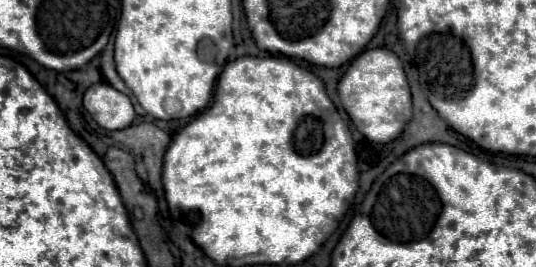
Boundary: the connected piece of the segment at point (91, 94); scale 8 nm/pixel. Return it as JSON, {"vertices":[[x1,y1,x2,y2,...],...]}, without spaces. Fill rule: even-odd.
{"vertices":[[109,83,91,85,85,91,83,105,91,113,91,117,97,121,97,125,109,131,125,129,135,119,131,99,125,93,111,87]]}

